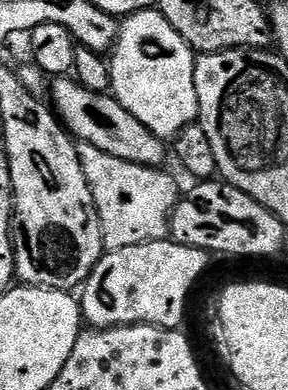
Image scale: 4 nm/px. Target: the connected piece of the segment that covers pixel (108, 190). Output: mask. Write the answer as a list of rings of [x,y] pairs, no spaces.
[[[84,144],[78,145],[78,158],[84,167],[84,175],[88,179],[98,208],[102,224],[102,244],[107,250],[132,247],[145,241],[161,241],[169,234],[170,213],[178,201],[180,188],[178,189],[177,183],[165,173],[165,168],[128,163],[124,159],[116,159],[96,147]]]

